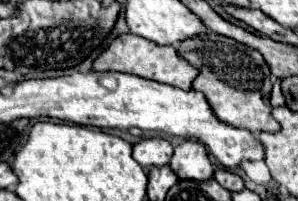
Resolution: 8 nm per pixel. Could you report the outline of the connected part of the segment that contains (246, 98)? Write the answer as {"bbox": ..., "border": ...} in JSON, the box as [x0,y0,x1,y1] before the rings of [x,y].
{"bbox":[178,31,280,133],"border":[[[208,31],[204,35],[180,41],[178,55],[200,71],[200,75],[192,81],[192,89],[206,95],[214,115],[222,123],[232,125],[236,129],[246,129],[250,133],[258,131],[274,133],[280,129],[280,125],[272,119],[270,115],[272,109],[268,105],[272,89],[270,69],[258,51],[228,37],[222,37],[214,31]]]}

